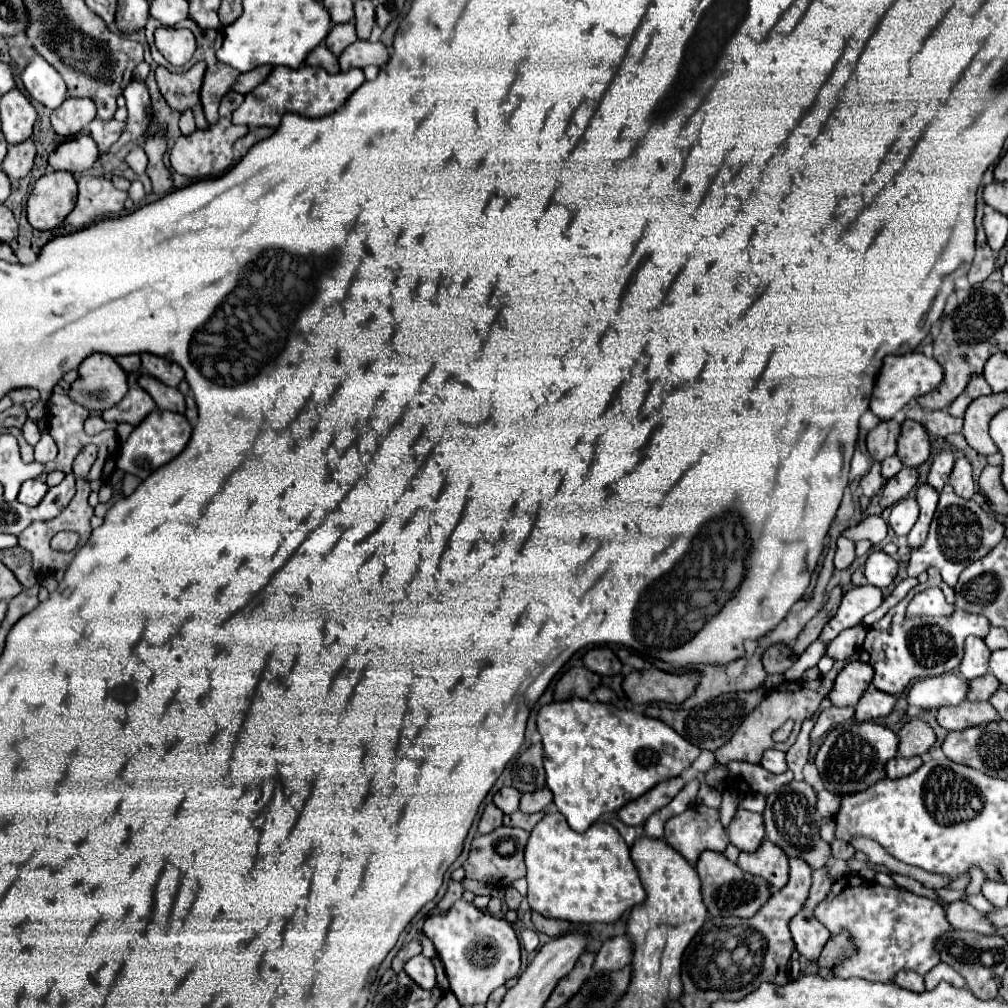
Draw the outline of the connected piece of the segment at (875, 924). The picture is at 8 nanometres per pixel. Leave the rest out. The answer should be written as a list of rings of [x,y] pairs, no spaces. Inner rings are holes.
[[[846,875],[834,881],[830,895],[816,907],[814,915],[830,933],[846,929],[856,941],[858,953],[844,959],[836,967],[836,975],[844,979],[860,977],[882,983],[892,981],[892,977],[902,969],[926,975],[940,963],[934,941],[944,931],[952,929],[944,917],[942,905],[938,905],[934,899],[914,895],[900,887],[884,887],[876,881],[860,879],[858,875]]]

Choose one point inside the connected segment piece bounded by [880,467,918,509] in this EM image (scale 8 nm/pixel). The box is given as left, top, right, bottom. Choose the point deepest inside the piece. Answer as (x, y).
(897, 488)

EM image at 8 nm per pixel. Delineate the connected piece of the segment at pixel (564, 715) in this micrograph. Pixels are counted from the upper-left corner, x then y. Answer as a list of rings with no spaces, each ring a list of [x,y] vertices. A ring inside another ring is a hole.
[[[578,697],[544,705],[538,713],[538,731],[544,745],[546,785],[554,793],[554,803],[558,811],[578,833],[584,833],[600,815],[618,811],[626,803],[650,791],[660,781],[678,777],[700,755],[698,747],[690,745],[676,731],[672,731],[672,727],[658,719],[646,717],[634,709],[618,709],[610,703]]]

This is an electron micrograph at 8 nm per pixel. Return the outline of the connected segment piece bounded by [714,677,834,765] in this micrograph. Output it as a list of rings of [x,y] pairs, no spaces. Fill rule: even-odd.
[[[818,677],[816,681],[804,681],[804,679],[798,679],[794,681],[794,687],[790,681],[784,681],[780,687],[772,689],[770,695],[744,719],[744,723],[738,727],[736,735],[726,743],[722,745],[714,755],[716,755],[716,761],[722,763],[722,765],[728,765],[730,761],[748,761],[748,763],[760,763],[760,757],[766,749],[776,749],[776,741],[772,739],[772,733],[776,731],[776,727],[784,725],[786,719],[794,719],[794,731],[790,735],[792,741],[796,741],[798,737],[798,731],[800,731],[800,725],[806,717],[812,717],[820,705],[820,701],[830,693],[832,689],[832,681],[824,679],[824,677]]]

